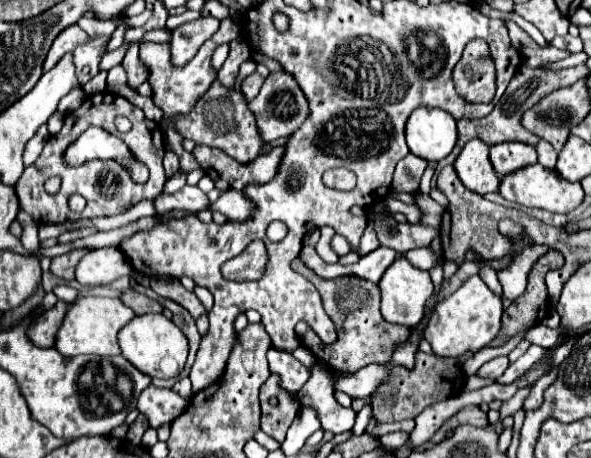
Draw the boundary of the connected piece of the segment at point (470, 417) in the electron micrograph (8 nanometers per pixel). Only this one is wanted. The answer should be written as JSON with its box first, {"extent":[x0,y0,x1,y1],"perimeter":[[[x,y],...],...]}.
{"extent":[447,410,489,432],"perimeter":[[[461,410],[457,416],[453,416],[449,422],[447,422],[447,432],[453,430],[455,426],[459,424],[471,424],[471,426],[487,426],[489,420],[487,416],[483,416],[481,410]]]}

